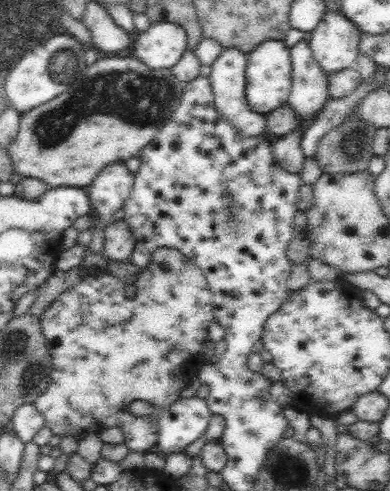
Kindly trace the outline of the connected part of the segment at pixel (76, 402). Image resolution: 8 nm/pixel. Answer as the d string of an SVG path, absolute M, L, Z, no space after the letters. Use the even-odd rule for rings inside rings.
M161 247L153 253L151 262L138 272L135 285L136 299L128 299L128 295L126 295L126 285L119 277L110 274L108 271L102 272L100 269L94 268L89 270L70 290L60 293L39 317L41 330L45 337L45 345L48 347L48 352L52 355L52 369L46 391L42 395L39 395L33 404L38 408L38 411L42 412L45 425L53 431L54 435L72 435L76 439L82 439L84 435L92 431L99 434L103 429L119 427L125 435L124 442L130 451L148 452L150 447L157 445L158 434L156 424L150 414L141 413L137 410L137 406L155 405L155 409L159 411L169 409L169 407L180 398L180 393L182 393L184 387L196 377L201 366L208 363L209 354L206 351L205 344L209 340L209 325L212 323L212 320L215 319L215 307L213 304L213 295L203 271L181 251Z

